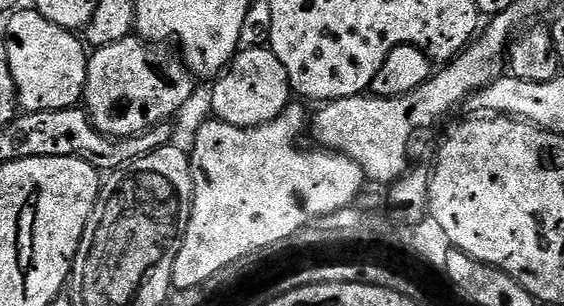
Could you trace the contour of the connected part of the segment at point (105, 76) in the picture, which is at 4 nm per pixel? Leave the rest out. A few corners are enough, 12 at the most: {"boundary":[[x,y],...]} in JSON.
{"boundary":[[133,35],[88,59],[83,108],[138,137],[192,97],[183,60]]}

